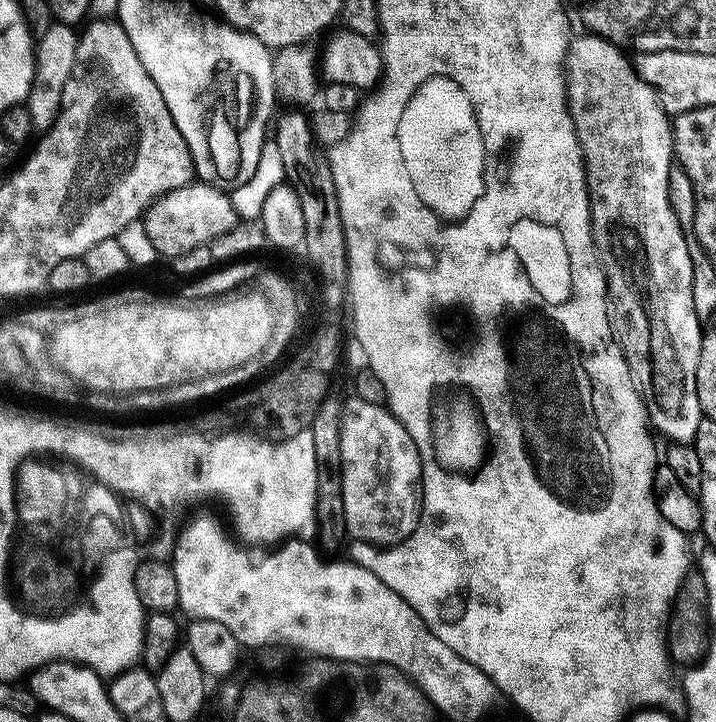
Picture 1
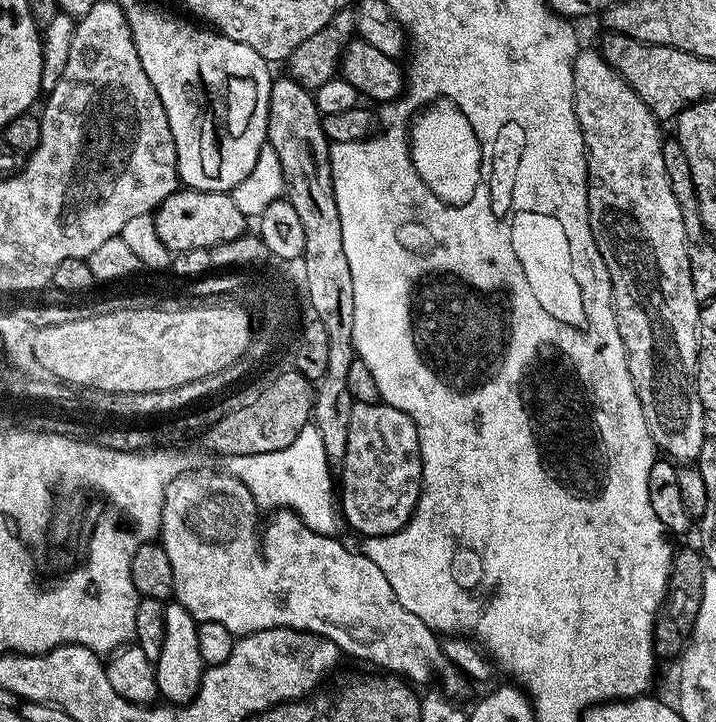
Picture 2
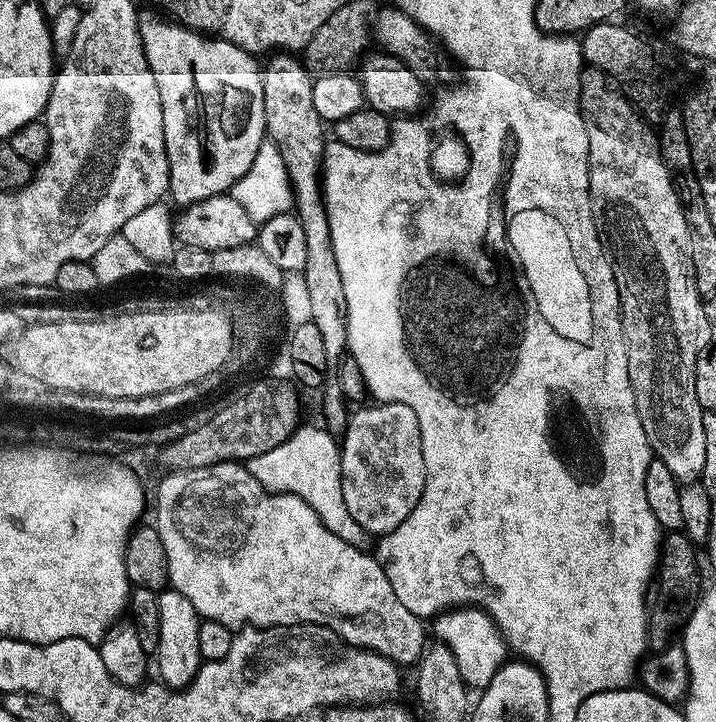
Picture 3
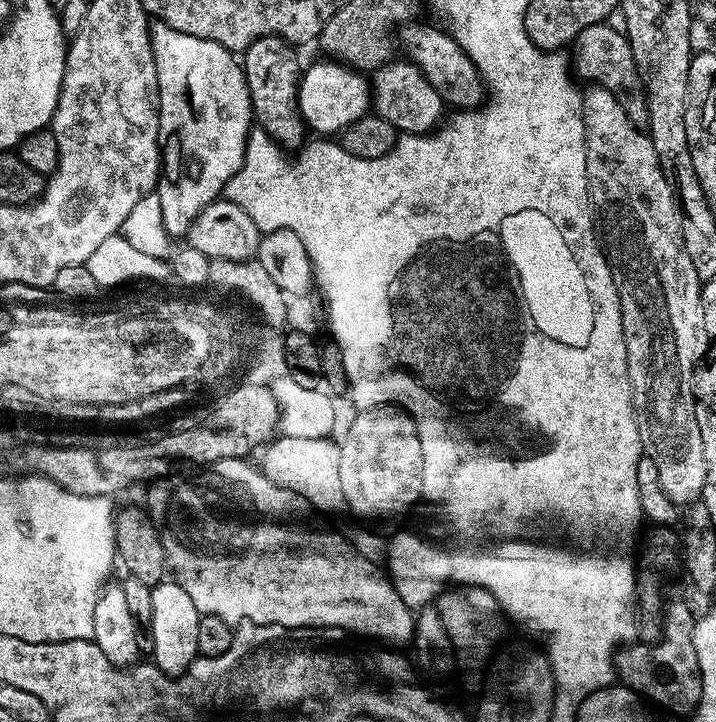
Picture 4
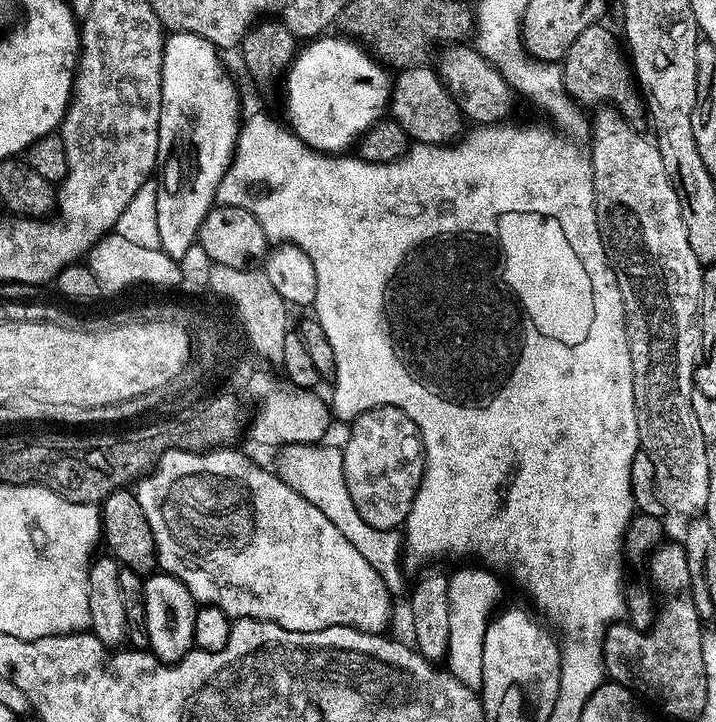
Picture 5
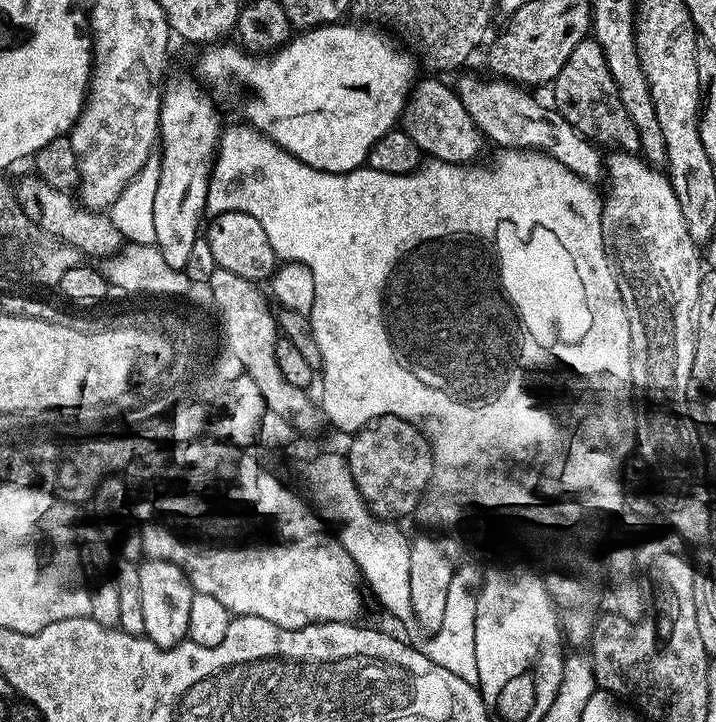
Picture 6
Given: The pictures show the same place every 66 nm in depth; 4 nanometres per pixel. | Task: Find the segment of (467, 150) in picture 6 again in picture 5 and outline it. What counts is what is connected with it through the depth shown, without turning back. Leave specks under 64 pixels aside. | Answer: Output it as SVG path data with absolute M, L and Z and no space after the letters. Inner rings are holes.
M409 66L395 73L392 80L390 116L398 126L402 126L409 141L417 145L444 146L461 135L460 107L452 101L451 94L444 89L444 84L440 81L437 69L432 66Z

